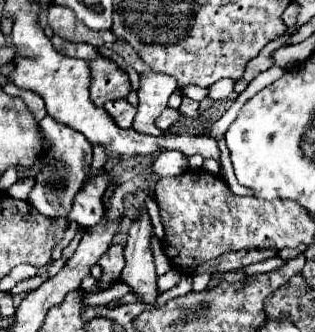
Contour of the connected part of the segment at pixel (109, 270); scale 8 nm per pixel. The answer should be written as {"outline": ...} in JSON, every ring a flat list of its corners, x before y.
{"outline":[[112,245,102,257,100,257,100,263,102,263,102,269,104,269,104,275,100,279,100,285,102,289,110,287,112,281,120,275,122,271,122,245]]}

